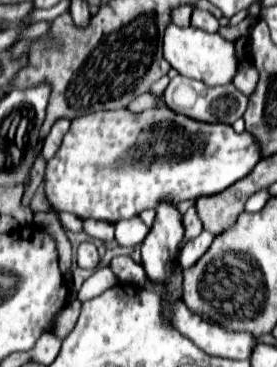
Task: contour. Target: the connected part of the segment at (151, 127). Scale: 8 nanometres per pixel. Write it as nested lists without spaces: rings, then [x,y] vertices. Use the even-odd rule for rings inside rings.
[[[167,107],[147,109],[139,115],[127,109],[97,111],[71,121],[71,129],[57,155],[47,163],[45,191],[55,211],[69,211],[81,219],[117,223],[139,215],[143,209],[155,209],[161,201],[173,201],[177,205],[185,199],[215,195],[251,173],[259,161],[261,155],[255,137],[247,131],[235,133],[233,127],[225,123],[193,121],[185,115],[175,115]]]

